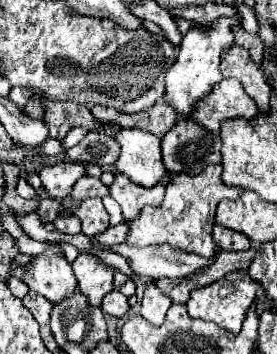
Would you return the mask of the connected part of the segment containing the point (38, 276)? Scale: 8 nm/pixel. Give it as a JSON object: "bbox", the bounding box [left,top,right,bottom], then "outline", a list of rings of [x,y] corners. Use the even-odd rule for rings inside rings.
{"bbox":[20,249,78,303],"outline":[[[46,249],[44,253],[34,255],[28,265],[30,269],[20,281],[26,283],[30,291],[44,295],[52,303],[58,303],[66,295],[72,295],[78,285],[70,263],[56,249]]]}

